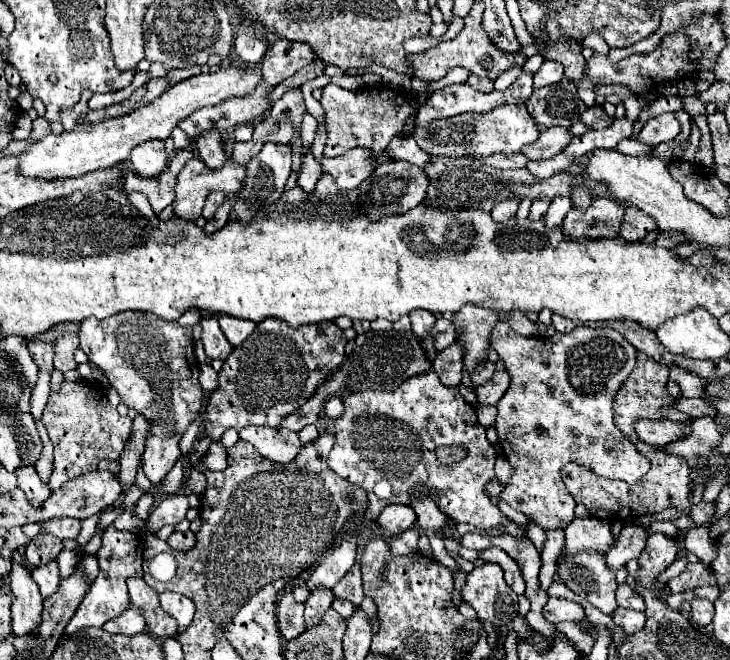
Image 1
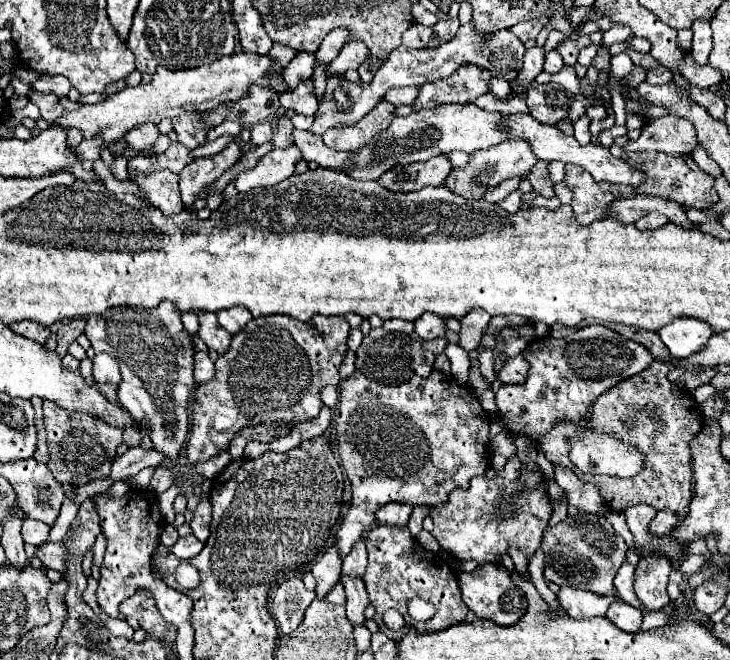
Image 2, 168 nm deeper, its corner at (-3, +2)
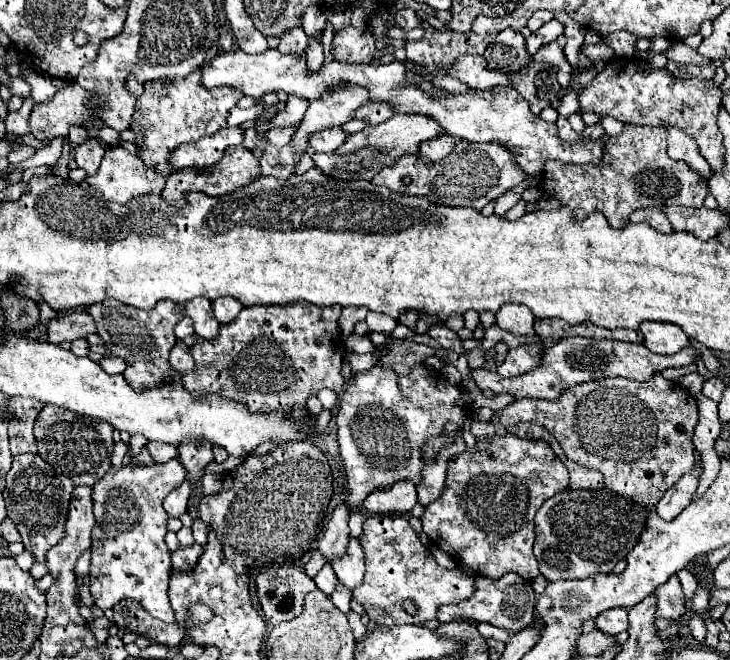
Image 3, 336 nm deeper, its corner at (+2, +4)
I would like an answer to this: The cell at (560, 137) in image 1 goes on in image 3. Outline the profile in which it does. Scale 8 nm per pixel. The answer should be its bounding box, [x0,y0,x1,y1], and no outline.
[370,140,526,210]

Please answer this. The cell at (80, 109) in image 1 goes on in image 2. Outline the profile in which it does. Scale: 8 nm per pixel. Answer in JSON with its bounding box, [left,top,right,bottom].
[29,92,65,124]

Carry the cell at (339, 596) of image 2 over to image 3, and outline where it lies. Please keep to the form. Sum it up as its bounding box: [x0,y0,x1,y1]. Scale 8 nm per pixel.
[314,564,338,596]

